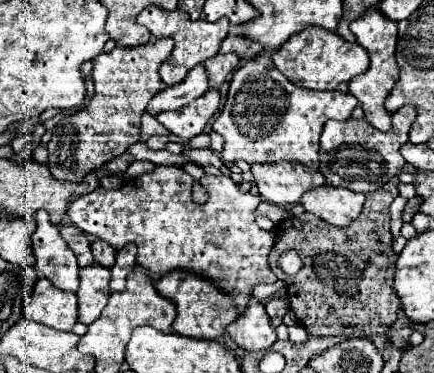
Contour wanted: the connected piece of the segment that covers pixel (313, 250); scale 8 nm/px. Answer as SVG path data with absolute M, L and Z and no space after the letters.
M395 177L369 193L367 203L371 203L371 199L379 199L379 207L375 207L375 211L371 211L371 207L363 207L359 219L349 227L337 229L311 213L303 213L299 219L285 219L277 225L279 239L269 253L271 271L283 279L283 271L277 267L277 257L287 249L295 249L303 257L301 271L291 279L283 279L287 281L289 307L301 325L319 329L319 325L327 325L331 319L337 319L339 325L359 325L363 333L371 335L385 331L395 323L399 311L399 299L393 287L397 255L391 249L393 237L389 233L389 205L399 195L397 183L399 179Z

